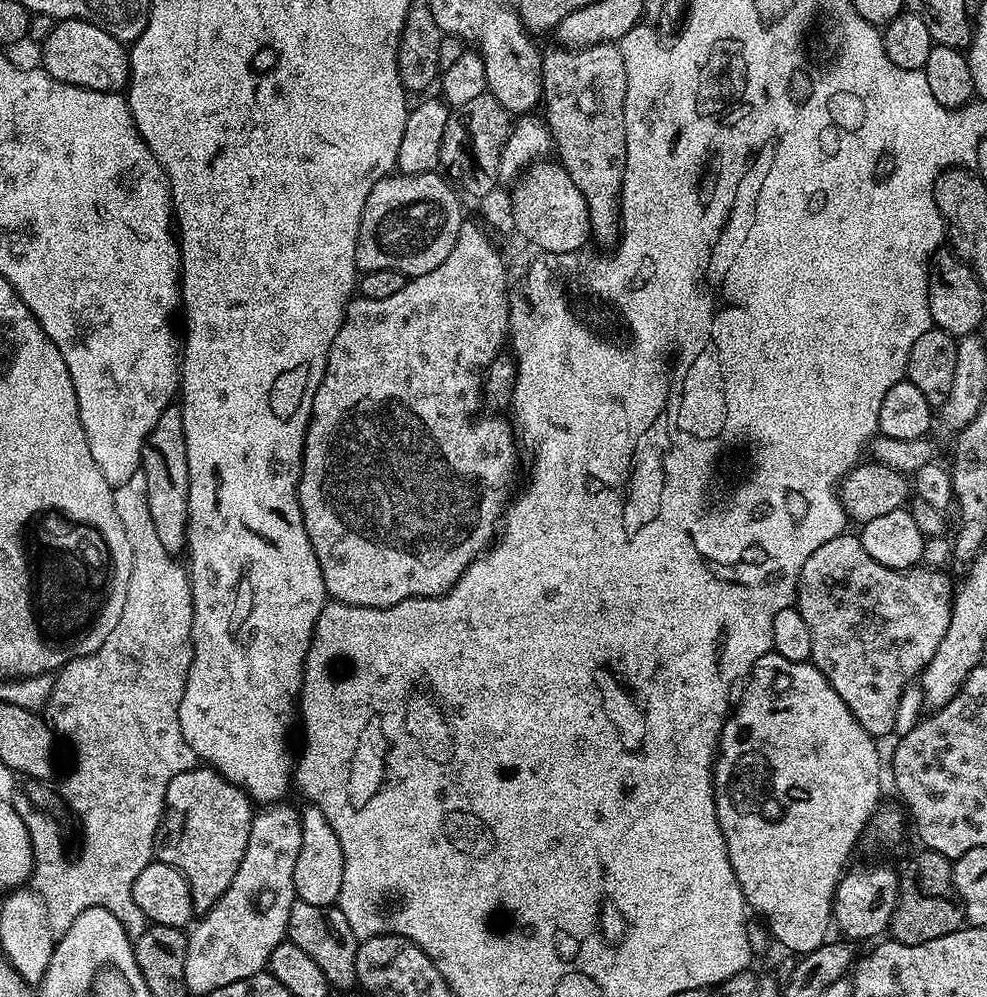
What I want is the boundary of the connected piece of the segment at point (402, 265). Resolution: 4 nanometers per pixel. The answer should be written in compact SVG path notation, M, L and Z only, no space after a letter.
M436 172L417 176L389 174L370 190L356 235L356 267L361 273L396 268L411 278L446 262L466 216L460 213L455 190L441 176Z

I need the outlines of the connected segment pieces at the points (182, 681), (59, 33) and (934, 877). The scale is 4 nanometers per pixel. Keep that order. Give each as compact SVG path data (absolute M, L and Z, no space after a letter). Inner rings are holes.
M138 470L126 478L126 482L115 485L112 497L114 510L118 510L118 522L122 522L122 530L126 530L126 538L130 538L132 569L126 586L126 602L120 611L118 626L110 630L110 638L102 642L100 649L79 662L73 659L55 673L46 705L46 719L53 733L60 738L65 736L76 755L72 773L60 788L65 802L80 819L80 853L76 860L64 857L60 828L44 813L46 811L30 806L24 798L17 799L15 806L32 843L30 884L44 904L49 930L63 934L82 910L101 908L110 910L110 914L122 922L129 937L135 938L144 932L146 921L134 903L132 883L154 859L156 831L164 817L166 786L170 786L178 774L198 764L194 750L190 750L186 738L182 738L182 726L178 722L178 706L192 665L192 585L189 569L183 563L180 565L176 561L179 559L162 546L154 530L144 473Z
M62 20L45 38L43 71L49 72L56 80L67 84L77 84L79 88L93 88L99 92L120 92L127 89L130 75L130 52L121 41L116 40L106 30L94 26L89 20Z
M919 850L899 869L898 902L890 925L891 939L899 944L921 944L965 927L964 906L952 885L952 861L942 854Z

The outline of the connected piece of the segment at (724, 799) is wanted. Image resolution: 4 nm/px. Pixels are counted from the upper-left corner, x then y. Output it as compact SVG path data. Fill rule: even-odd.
M767 652L752 667L746 683L743 685L744 697L740 705L733 707L728 713L728 720L720 731L720 746L716 753L716 763L712 766L712 785L714 786L714 806L718 814L718 826L722 830L722 838L726 840L726 850L730 858L730 866L734 870L734 878L738 878L738 886L744 895L744 903L749 909L757 912L766 925L771 939L776 940L784 948L789 948L795 954L813 952L818 946L826 943L829 935L828 924L833 923L832 902L836 899L836 885L840 883L841 876L846 871L844 863L848 855L856 848L860 836L865 835L868 821L872 819L873 812L881 803L880 797L880 752L876 749L877 741L868 733L850 714L846 702L838 698L834 686L816 665L809 662L790 662L790 658L782 658L777 652Z

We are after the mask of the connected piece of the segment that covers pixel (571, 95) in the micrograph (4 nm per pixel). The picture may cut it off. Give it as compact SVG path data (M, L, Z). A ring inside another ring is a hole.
M615 43L589 48L555 47L543 53L542 112L552 134L555 155L560 155L558 162L586 198L591 239L612 246L620 239L620 191L626 162L624 59Z

